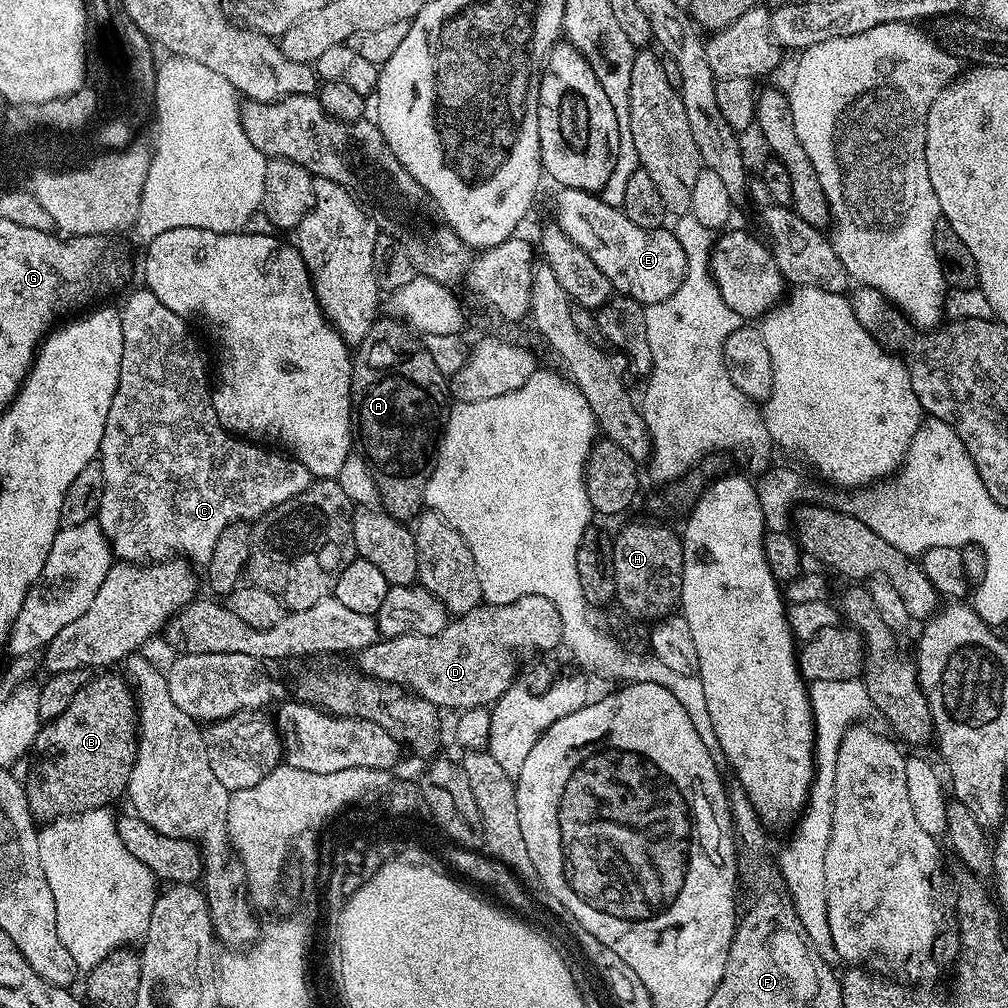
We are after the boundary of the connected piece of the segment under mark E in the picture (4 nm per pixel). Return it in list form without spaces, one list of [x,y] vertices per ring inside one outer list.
[[[560,188],[557,196],[553,198],[552,204],[556,207],[555,223],[567,234],[578,247],[606,274],[608,281],[612,283],[613,289],[621,296],[631,296],[645,306],[662,302],[670,298],[679,288],[679,284],[686,274],[686,255],[682,246],[679,245],[675,231],[667,227],[656,228],[653,232],[642,230],[642,226],[634,226],[630,218],[620,208],[610,206],[606,201],[600,199],[599,195],[573,188]]]

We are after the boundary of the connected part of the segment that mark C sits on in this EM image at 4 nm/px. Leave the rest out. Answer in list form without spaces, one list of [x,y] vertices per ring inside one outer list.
[[[140,286],[137,292],[130,293],[124,300],[124,308],[119,309],[119,314],[122,322],[122,370],[118,378],[118,390],[114,390],[114,402],[110,402],[110,414],[106,414],[106,430],[102,430],[102,442],[98,457],[104,479],[102,502],[98,513],[100,529],[106,534],[108,543],[112,546],[113,557],[120,562],[144,562],[147,560],[159,562],[176,557],[187,558],[192,562],[207,561],[208,557],[212,555],[218,536],[222,534],[222,530],[226,526],[230,526],[236,520],[256,522],[267,517],[277,506],[313,487],[314,477],[306,470],[306,466],[302,466],[302,462],[298,462],[293,457],[281,454],[276,450],[269,450],[259,443],[237,438],[220,425],[220,420],[216,417],[216,411],[212,405],[210,372],[208,376],[207,370],[204,369],[204,356],[200,353],[195,338],[188,333],[189,325],[181,316],[174,314],[174,310],[162,306],[162,302],[158,302],[158,298],[154,298],[154,294],[147,286]]]

